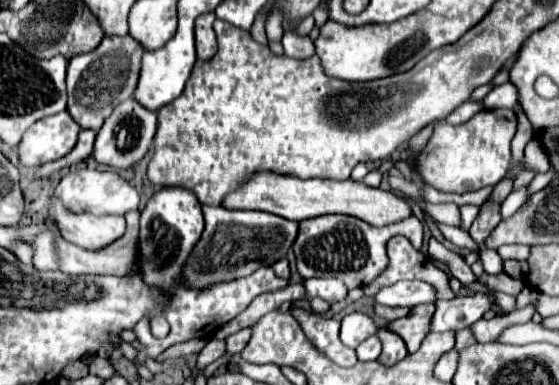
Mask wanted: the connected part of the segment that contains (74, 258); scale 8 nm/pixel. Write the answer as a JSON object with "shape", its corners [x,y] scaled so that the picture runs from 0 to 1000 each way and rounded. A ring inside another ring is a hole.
{"shape":[[[233,548],[225,558],[225,610],[215,616],[211,626],[204,626],[200,636],[193,636],[190,647],[179,652],[154,652],[154,647],[140,647],[136,636],[104,621],[104,662],[107,662],[107,688],[114,709],[125,714],[229,714],[240,709],[247,699],[247,595],[250,595],[250,548]]]}

